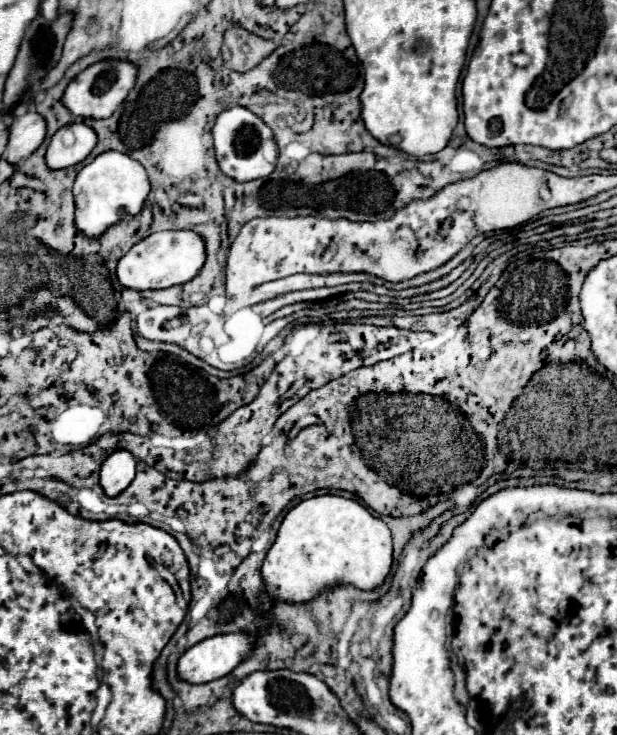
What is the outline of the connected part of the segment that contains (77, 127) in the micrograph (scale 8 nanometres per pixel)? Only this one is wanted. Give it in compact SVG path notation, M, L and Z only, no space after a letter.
M74 122L60 128L46 150L46 166L52 170L68 168L82 162L96 146L96 134L84 122Z

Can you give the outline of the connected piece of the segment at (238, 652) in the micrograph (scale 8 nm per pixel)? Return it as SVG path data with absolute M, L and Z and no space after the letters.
M246 632L212 636L188 648L176 666L178 678L190 684L204 684L230 674L248 654L252 636Z

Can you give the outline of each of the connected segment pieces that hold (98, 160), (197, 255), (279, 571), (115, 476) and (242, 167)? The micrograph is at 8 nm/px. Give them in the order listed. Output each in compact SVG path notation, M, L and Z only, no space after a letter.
M102 152L86 164L74 180L74 226L86 238L100 238L110 226L118 224L124 214L138 214L150 194L150 180L144 166L122 152Z
M166 230L150 234L134 244L128 254L118 260L116 276L124 288L130 290L158 290L184 284L192 280L204 264L204 240L190 230Z
M314 496L294 506L278 530L274 546L268 550L262 578L266 594L260 610L276 600L306 602L320 590L334 584L352 584L360 590L372 590L384 582L392 566L392 538L388 526L360 502L344 496Z
M126 450L112 452L100 468L100 486L104 494L114 498L120 492L124 492L134 480L134 468L136 468L136 460L130 452Z
M230 106L224 110L212 128L214 136L214 148L216 148L216 158L220 164L220 170L230 176L236 182L252 182L258 178L266 178L268 174L274 172L276 168L276 158L278 158L278 146L274 140L272 130L248 108L244 106Z

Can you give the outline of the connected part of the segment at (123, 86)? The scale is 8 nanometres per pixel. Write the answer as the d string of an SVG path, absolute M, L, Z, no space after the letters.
M102 60L88 66L74 80L70 80L70 84L62 94L62 104L78 118L102 120L102 118L108 118L120 106L120 102L124 102L134 82L136 82L136 68L130 62Z

